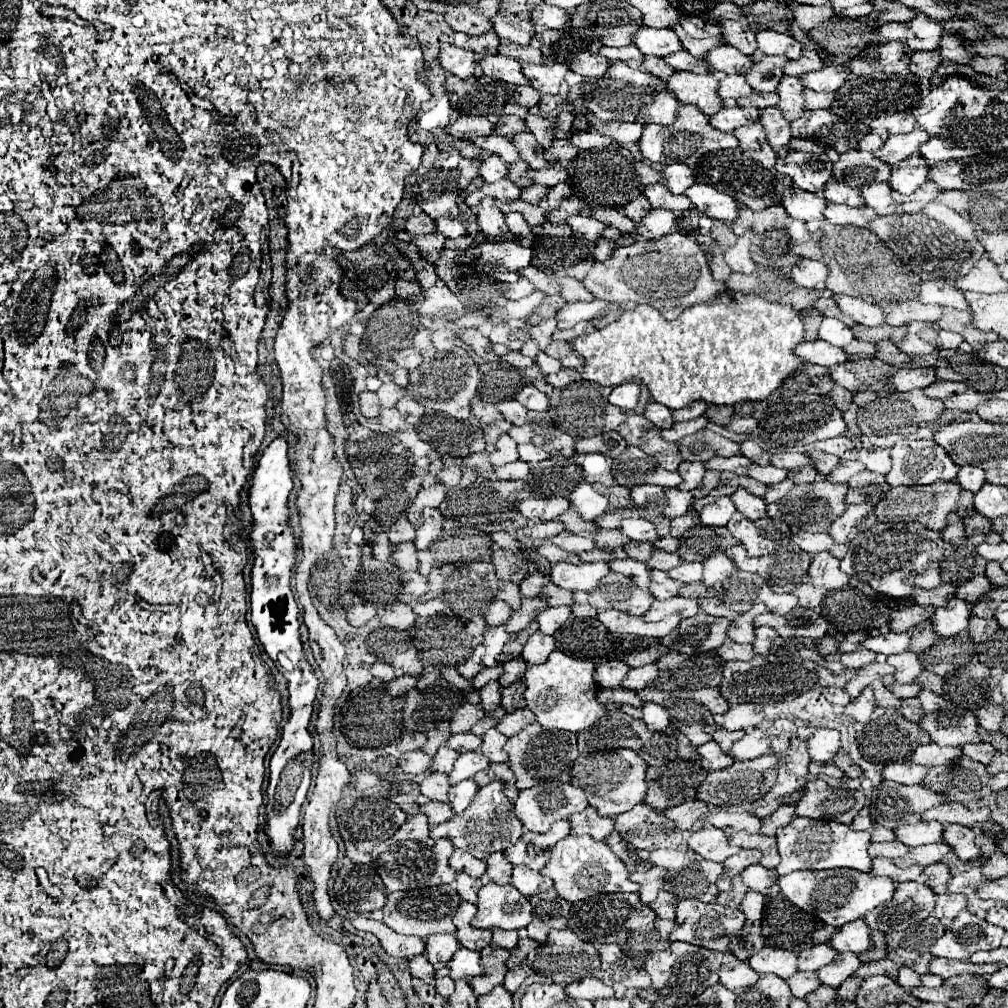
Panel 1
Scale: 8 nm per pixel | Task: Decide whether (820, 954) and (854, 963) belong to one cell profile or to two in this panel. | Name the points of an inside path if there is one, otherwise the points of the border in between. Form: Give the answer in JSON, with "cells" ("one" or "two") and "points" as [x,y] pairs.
{"cells":"two","points":[[816,972],[818,971],[818,969],[821,969],[824,965],[830,963],[830,961],[833,961],[834,957],[838,956],[838,952]]}

